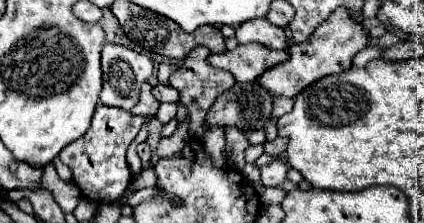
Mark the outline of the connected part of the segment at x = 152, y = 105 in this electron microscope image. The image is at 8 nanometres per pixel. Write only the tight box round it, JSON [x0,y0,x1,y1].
[130,82,158,118]

